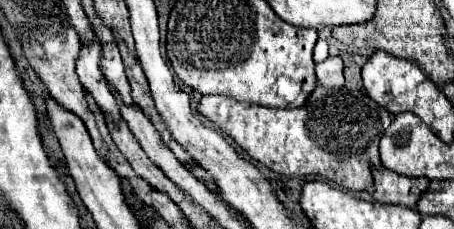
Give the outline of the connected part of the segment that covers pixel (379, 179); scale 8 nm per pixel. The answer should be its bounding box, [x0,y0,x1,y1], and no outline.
[372,169,428,207]

